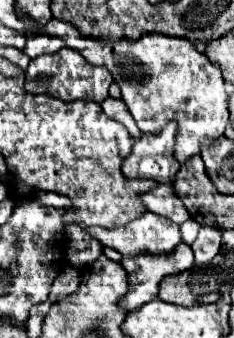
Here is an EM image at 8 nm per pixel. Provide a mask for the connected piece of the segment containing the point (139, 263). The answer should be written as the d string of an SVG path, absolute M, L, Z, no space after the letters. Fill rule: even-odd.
M188 244L176 248L176 256L124 256L122 266L128 272L128 292L118 302L120 308L130 314L142 304L158 298L160 280L168 274L178 274L194 264L194 252Z

